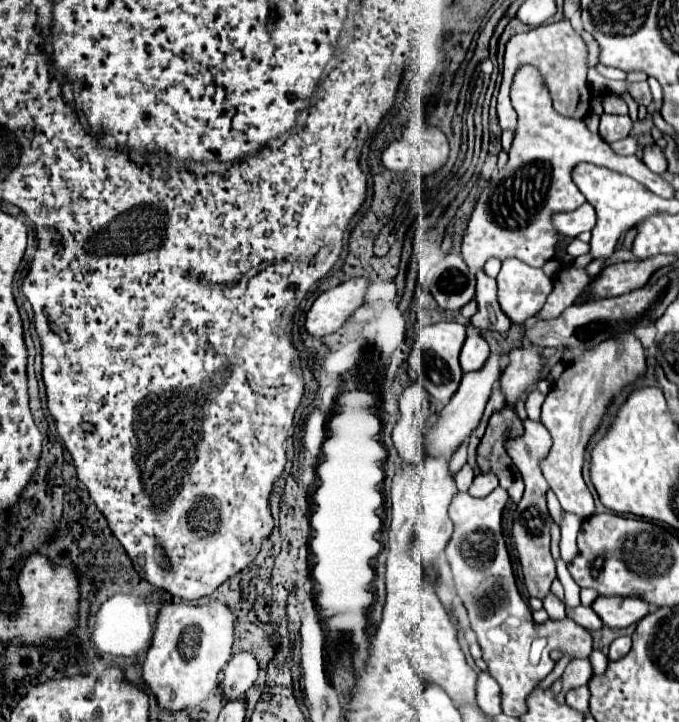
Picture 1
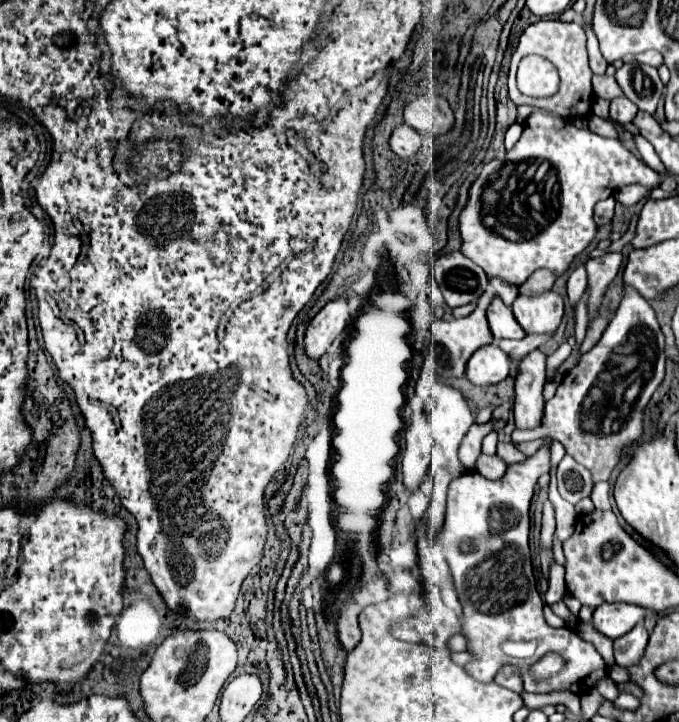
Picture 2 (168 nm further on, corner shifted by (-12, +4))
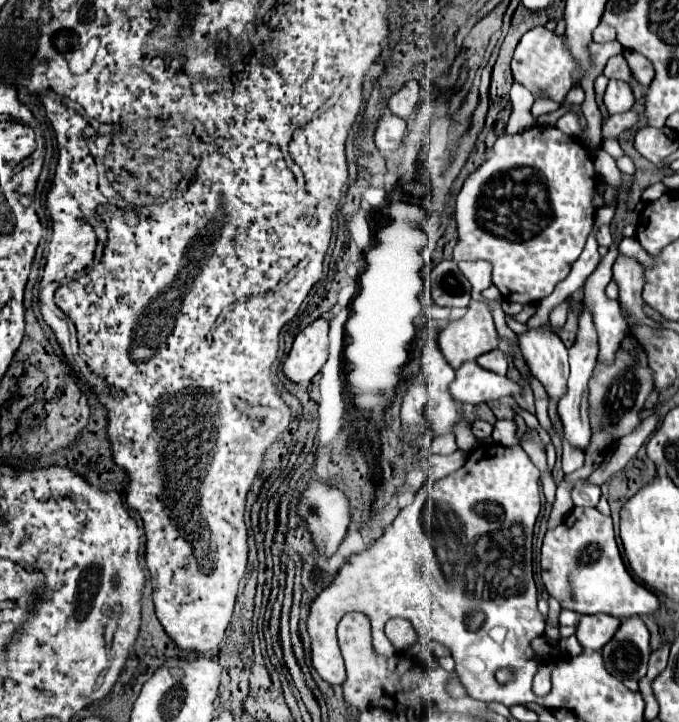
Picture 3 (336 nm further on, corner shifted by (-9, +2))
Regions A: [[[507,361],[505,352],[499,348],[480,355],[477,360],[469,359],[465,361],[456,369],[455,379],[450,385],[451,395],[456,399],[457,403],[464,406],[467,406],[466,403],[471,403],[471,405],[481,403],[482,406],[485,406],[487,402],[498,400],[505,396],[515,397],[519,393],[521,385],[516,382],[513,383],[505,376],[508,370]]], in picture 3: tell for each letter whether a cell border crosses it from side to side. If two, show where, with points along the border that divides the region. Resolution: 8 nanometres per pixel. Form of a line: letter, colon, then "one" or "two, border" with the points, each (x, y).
A: two, border (475, 360), (482, 366), (504, 376)

